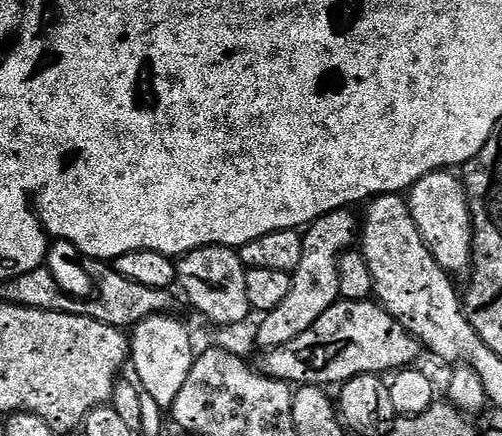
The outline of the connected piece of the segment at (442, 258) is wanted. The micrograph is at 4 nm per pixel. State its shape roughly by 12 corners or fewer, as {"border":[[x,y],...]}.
{"border":[[431,171],[406,201],[437,265],[471,266],[475,233],[462,178]]}

